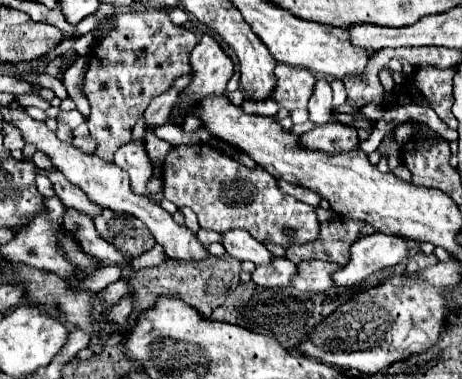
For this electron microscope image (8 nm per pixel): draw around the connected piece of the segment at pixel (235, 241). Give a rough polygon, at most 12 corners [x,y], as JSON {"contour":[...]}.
{"contour":[[226,231],[222,245],[232,257],[270,265],[272,253],[246,231]]}

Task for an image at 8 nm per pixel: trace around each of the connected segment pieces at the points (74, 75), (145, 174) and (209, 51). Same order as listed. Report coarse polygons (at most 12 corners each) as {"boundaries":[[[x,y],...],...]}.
{"boundaries":[[[88,55],[79,56],[64,74],[63,84],[84,116],[90,114],[82,93]],[[142,139],[130,141],[114,163],[130,175],[134,193],[144,195],[152,163]],[[208,33],[194,47],[190,101],[222,95],[232,59]]]}

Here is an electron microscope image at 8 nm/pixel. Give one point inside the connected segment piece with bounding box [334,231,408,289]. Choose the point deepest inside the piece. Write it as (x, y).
(370, 253)

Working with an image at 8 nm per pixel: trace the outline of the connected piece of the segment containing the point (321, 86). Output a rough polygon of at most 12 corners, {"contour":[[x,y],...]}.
{"contour":[[316,81],[308,111],[312,123],[330,121],[332,89]]}

